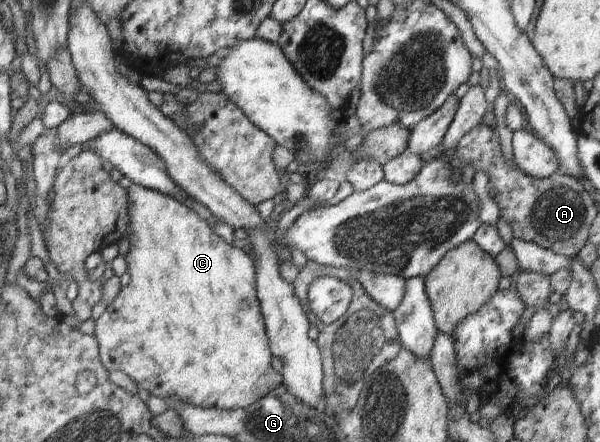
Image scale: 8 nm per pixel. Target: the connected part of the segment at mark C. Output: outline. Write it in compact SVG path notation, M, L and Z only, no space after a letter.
M138 184L127 188L129 195L128 217L131 221L130 247L124 255L127 262L127 271L131 276L131 282L127 287L121 287L113 303L107 306L105 312L95 322L95 334L99 345L99 360L105 370L120 371L128 375L140 388L148 391L156 397L176 396L186 403L197 405L197 407L218 408L225 410L245 409L261 400L267 393L273 392L279 385L284 383L281 373L273 369L271 361L273 353L269 348L269 337L265 330L263 313L257 291L255 291L255 267L251 257L241 249L241 245L232 243L228 245L225 241L210 229L209 225L201 219L190 207L183 205L174 198L161 193L146 189Z

